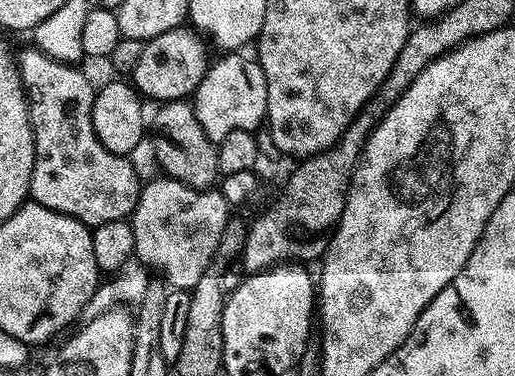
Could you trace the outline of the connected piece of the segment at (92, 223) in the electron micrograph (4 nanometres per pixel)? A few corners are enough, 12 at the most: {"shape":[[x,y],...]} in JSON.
{"shape":[[17,55],[34,133],[29,197],[91,228],[143,183],[92,128],[95,83]]}

